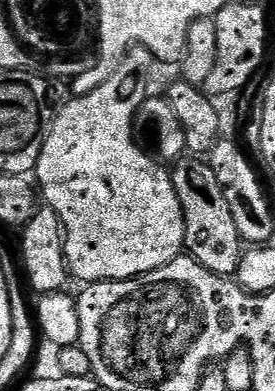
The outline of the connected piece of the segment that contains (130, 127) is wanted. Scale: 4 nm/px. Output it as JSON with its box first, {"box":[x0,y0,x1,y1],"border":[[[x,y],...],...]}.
{"box":[36,45,185,283],"border":[[[136,45],[126,54],[122,64],[118,70],[108,78],[104,83],[100,83],[100,87],[96,87],[96,91],[88,91],[88,95],[83,97],[71,96],[70,102],[59,111],[53,114],[52,120],[49,122],[48,128],[45,130],[42,139],[42,150],[40,151],[40,159],[36,170],[37,188],[40,190],[42,197],[47,206],[56,211],[56,215],[62,224],[64,234],[64,244],[66,247],[66,267],[71,274],[74,273],[82,280],[82,283],[92,281],[127,281],[133,277],[144,275],[148,271],[156,271],[160,267],[164,267],[168,263],[172,263],[183,252],[185,243],[185,221],[184,211],[181,210],[180,199],[177,198],[176,188],[173,187],[173,179],[171,174],[163,166],[159,164],[153,156],[149,157],[140,146],[134,145],[134,117],[139,116],[142,104],[146,101],[150,89],[150,72],[156,66],[156,59],[152,55],[152,51],[148,51],[142,45]]]}

